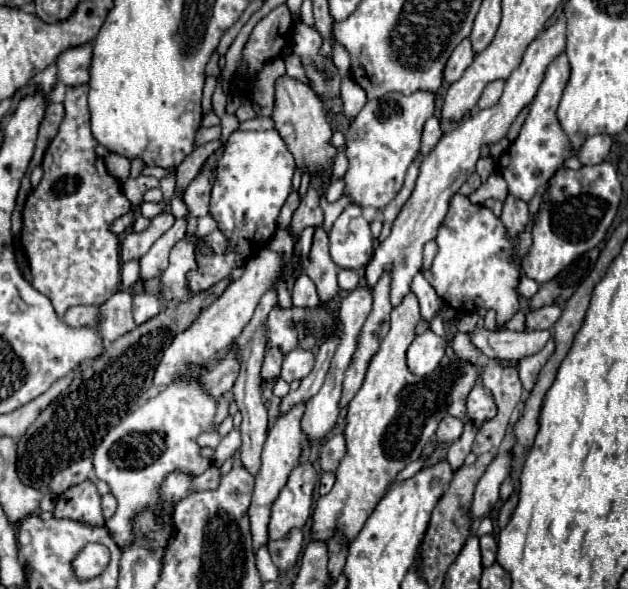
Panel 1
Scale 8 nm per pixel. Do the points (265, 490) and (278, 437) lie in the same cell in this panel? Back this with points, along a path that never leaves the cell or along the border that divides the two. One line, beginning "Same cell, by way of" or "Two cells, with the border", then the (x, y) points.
Same cell, by way of (275, 478)

